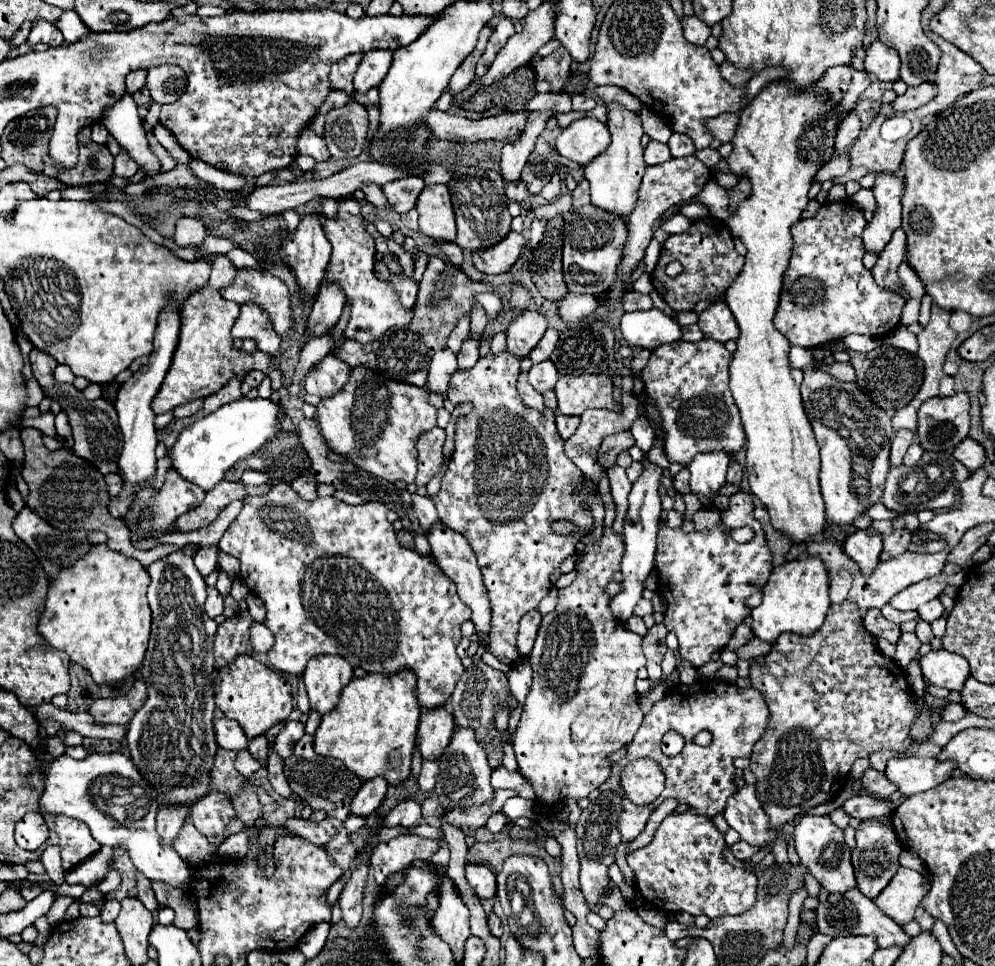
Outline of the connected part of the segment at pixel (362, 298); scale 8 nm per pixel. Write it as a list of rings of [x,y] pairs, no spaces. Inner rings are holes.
[[[342,198],[338,200],[338,218],[326,218],[320,214],[320,220],[324,220],[324,232],[332,244],[332,258],[326,270],[326,278],[328,282],[334,282],[342,288],[346,304],[350,306],[350,320],[344,336],[348,340],[370,344],[392,326],[408,324],[412,320],[412,310],[400,304],[396,288],[392,288],[390,282],[378,280],[374,274],[376,246],[372,236],[366,232],[366,220],[360,214],[360,202],[354,198]]]

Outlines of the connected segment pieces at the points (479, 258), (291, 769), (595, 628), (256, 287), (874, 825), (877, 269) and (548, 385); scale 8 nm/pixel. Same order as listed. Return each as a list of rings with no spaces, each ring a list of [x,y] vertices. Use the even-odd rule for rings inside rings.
[[[510,230],[510,234],[500,244],[472,254],[476,270],[480,270],[484,274],[494,274],[494,276],[508,272],[514,266],[514,262],[518,260],[518,256],[524,248],[524,242],[526,240],[522,234]]]
[[[304,734],[294,746],[290,760],[284,762],[284,774],[292,792],[298,794],[312,810],[324,810],[330,818],[336,818],[340,822],[350,816],[350,802],[362,786],[362,780],[354,772],[348,772],[340,760],[316,754],[310,734]]]
[[[606,526],[602,528],[600,540],[586,544],[580,552],[576,550],[576,578],[568,588],[558,590],[556,610],[542,618],[534,650],[528,656],[534,678],[512,746],[520,774],[528,778],[536,790],[536,796],[544,804],[556,804],[566,798],[580,800],[586,798],[592,790],[600,788],[600,784],[610,776],[610,762],[606,756],[632,742],[644,718],[634,688],[636,672],[646,662],[642,654],[642,636],[622,624],[616,624],[616,618],[608,608],[610,596],[606,594],[606,586],[612,582],[614,572],[620,570],[622,554],[622,536]],[[584,650],[588,656],[582,662]]]
[[[242,268],[236,272],[234,280],[220,288],[224,300],[232,300],[240,306],[246,302],[258,304],[272,316],[272,324],[276,334],[288,336],[292,332],[292,310],[290,310],[290,294],[286,284],[272,276],[270,272],[258,272],[252,268]]]
[[[864,820],[860,824],[860,828],[856,830],[856,842],[858,844],[852,850],[852,866],[854,866],[854,874],[856,874],[856,886],[864,896],[874,900],[888,886],[892,876],[900,868],[898,856],[900,856],[902,844],[890,826],[884,826],[876,820]]]
[[[898,228],[898,230],[894,230],[892,240],[886,244],[882,254],[878,256],[876,266],[872,268],[872,274],[874,274],[876,284],[880,284],[892,292],[900,292],[900,296],[904,296],[904,300],[908,300],[910,296],[904,290],[904,284],[896,274],[896,270],[904,258],[906,258],[906,234],[904,234],[904,230]]]
[[[544,360],[540,364],[534,364],[528,372],[528,378],[530,378],[530,384],[538,390],[538,392],[546,392],[546,390],[552,390],[554,384],[558,382],[558,370],[556,366],[550,362],[550,360]]]

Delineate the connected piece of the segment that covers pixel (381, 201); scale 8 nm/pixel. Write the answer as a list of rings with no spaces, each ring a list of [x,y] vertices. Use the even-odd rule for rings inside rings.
[[[368,184],[364,190],[362,190],[364,194],[366,194],[366,200],[370,202],[370,204],[374,204],[374,208],[384,208],[384,210],[392,210],[390,206],[388,206],[388,202],[386,202],[386,196],[382,194],[382,190],[380,190],[380,186],[374,186],[374,184]]]

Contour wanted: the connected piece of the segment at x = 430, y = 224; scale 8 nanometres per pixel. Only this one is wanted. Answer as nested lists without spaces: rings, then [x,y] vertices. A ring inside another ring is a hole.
[[[432,184],[426,186],[418,198],[416,210],[420,214],[420,232],[434,242],[454,242],[456,222],[448,186]]]

